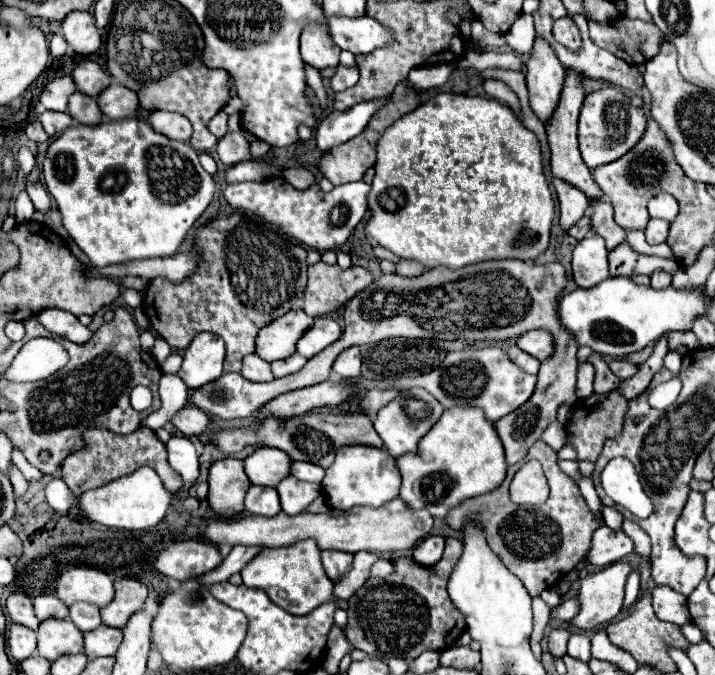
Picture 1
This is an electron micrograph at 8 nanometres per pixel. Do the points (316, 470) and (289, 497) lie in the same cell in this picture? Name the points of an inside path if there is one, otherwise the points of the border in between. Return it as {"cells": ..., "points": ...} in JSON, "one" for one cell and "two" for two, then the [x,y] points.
{"cells":"two","points":[[291,474],[294,477],[296,477],[296,479],[300,479],[300,481],[307,481],[313,484],[321,484]]}

